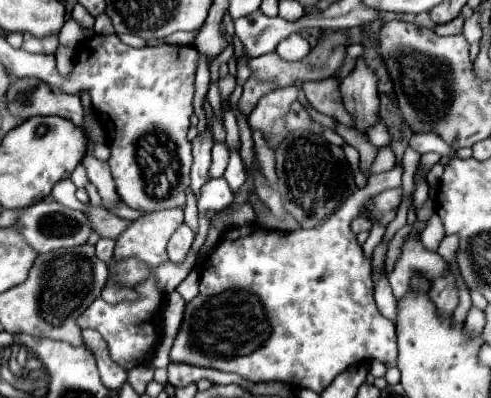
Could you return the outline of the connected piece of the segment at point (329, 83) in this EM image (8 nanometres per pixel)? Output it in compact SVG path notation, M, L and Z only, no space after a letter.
M327 78L321 82L305 82L303 92L317 112L333 116L335 120L339 120L345 126L353 124L353 120L347 116L347 112L343 112L343 102L339 100L337 78Z

